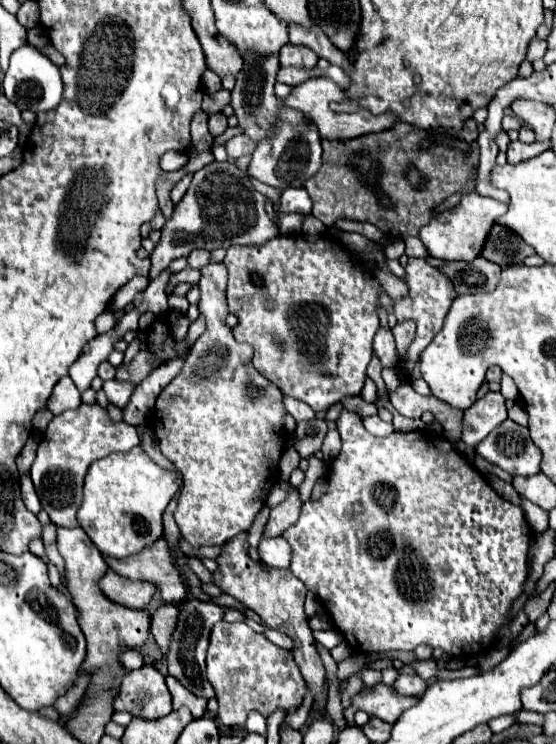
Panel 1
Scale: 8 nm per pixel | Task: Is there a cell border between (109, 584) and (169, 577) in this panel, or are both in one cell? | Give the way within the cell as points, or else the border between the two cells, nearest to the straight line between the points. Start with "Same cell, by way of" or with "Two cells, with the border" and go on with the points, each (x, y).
Two cells, with the border (109, 568), (116, 571), (118, 575), (121, 575), (122, 577), (127, 577), (129, 580), (150, 583), (150, 585), (153, 585), (157, 590)

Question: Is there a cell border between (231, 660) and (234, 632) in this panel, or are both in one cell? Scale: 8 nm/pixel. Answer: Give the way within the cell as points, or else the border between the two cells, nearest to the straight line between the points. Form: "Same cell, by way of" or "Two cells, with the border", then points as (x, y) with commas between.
Same cell, by way of (243, 645)

